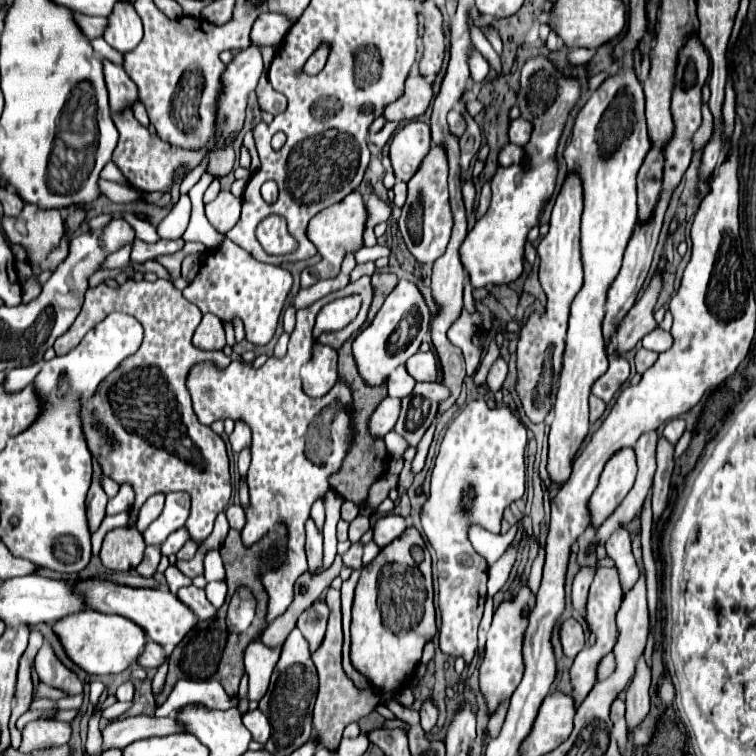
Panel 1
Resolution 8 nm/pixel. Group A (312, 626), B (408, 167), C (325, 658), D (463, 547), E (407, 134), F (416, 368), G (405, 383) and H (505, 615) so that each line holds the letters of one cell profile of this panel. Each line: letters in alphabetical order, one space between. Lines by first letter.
A
B E
C
D
F
G
H

